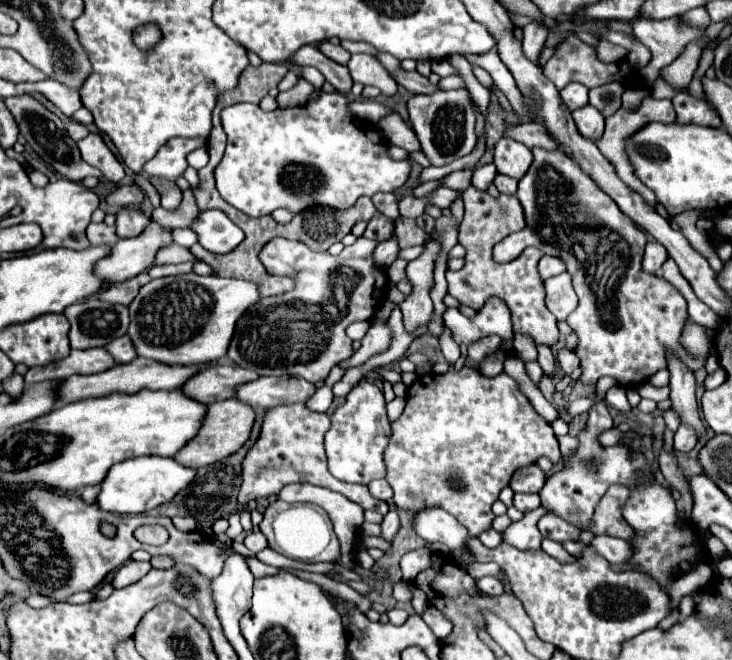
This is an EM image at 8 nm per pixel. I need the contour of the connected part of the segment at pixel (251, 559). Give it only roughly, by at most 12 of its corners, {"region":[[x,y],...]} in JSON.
{"region":[[247,556],[247,566],[255,578],[275,576],[279,568],[259,562],[255,556]]}

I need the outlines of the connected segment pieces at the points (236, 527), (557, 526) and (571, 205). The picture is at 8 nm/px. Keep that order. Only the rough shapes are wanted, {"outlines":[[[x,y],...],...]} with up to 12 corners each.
{"outlines":[[[237,513],[228,518],[226,535],[234,540],[243,532],[240,516]],[[545,514],[539,532],[555,542],[577,540],[581,530],[561,516]],[[561,150],[519,180],[535,246],[565,262],[579,382],[645,384],[687,302],[641,268],[647,236]]]}

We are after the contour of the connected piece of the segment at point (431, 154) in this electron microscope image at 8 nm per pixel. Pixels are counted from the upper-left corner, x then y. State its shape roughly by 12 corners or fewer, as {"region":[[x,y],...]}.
{"region":[[467,90],[411,96],[409,122],[433,166],[467,156]]}

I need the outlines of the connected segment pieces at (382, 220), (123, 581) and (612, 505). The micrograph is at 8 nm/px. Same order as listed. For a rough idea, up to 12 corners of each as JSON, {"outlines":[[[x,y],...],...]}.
{"outlines":[[[375,214],[365,238],[383,242],[393,234],[395,220]],[[129,560],[115,572],[113,586],[139,582],[149,562]],[[613,484],[591,516],[593,534],[635,536],[621,516],[629,490]]]}

